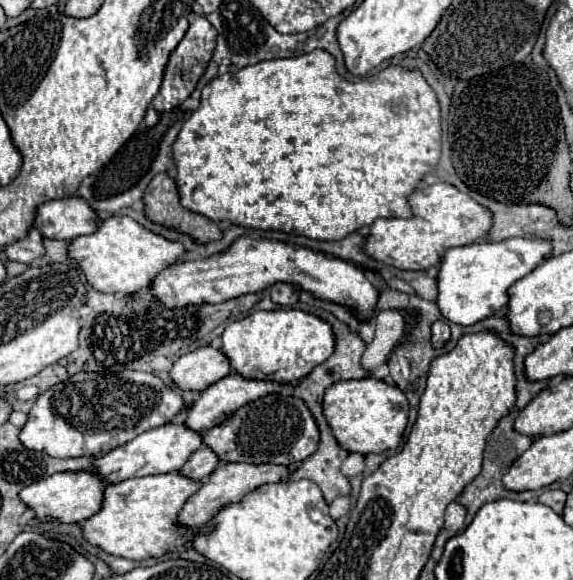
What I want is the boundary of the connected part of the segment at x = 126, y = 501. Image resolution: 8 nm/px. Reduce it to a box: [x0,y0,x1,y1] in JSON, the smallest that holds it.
[83,472,213,560]

